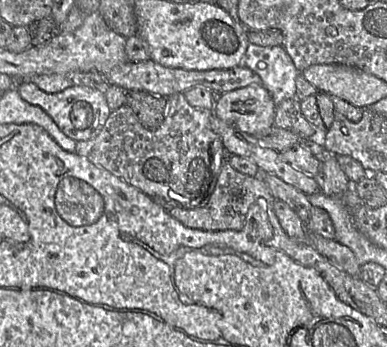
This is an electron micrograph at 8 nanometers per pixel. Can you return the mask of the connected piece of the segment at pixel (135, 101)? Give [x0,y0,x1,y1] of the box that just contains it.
[126,90,168,130]

